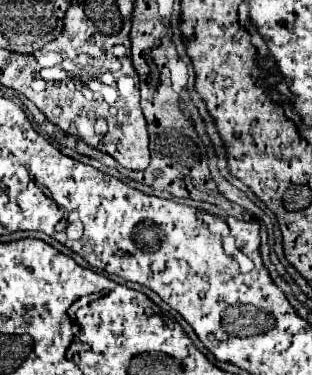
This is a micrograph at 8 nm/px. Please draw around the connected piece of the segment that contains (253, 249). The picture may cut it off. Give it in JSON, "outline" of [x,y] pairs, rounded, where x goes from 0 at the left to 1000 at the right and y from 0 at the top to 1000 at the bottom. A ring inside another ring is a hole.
{"outline":[[[724,581],[724,597],[737,608],[737,624],[756,635],[763,667],[814,699],[821,683],[833,683],[833,603],[814,592],[769,592],[756,581]]]}

